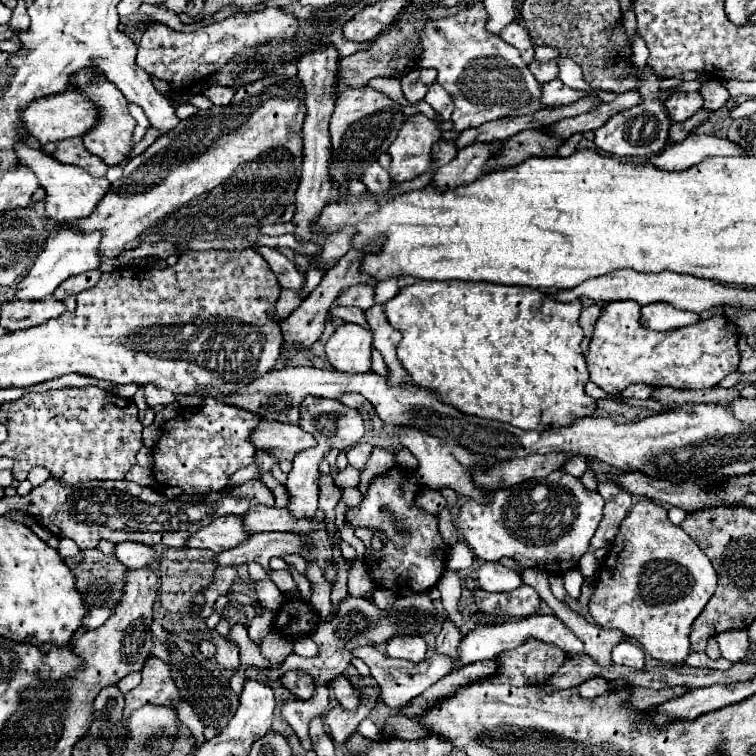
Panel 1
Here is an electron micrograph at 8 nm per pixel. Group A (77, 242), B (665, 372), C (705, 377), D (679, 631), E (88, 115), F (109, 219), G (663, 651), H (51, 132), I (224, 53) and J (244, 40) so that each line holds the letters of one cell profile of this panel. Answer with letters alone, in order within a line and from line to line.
A
B C
D G
E H
F
I J

